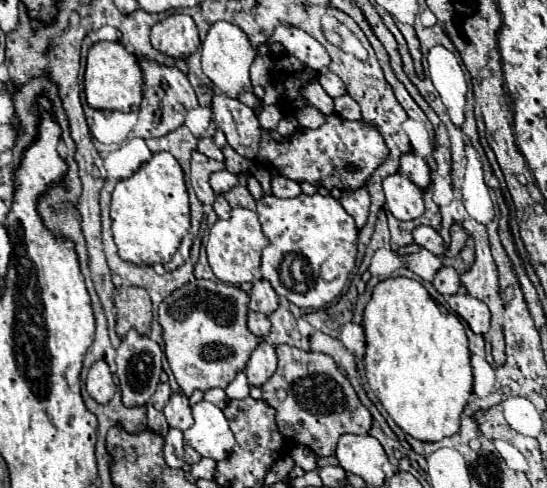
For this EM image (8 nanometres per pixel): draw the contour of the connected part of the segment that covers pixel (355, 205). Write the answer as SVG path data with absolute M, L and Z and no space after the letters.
M360 188L360 190L344 192L342 198L340 198L340 204L356 220L356 228L360 230L368 220L368 210L370 210L370 194L368 194L368 190Z

